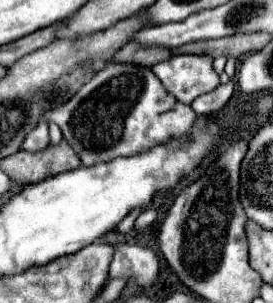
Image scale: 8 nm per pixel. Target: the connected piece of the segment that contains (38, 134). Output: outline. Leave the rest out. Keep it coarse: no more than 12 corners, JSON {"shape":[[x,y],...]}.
{"shape":[[40,121],[24,139],[22,149],[44,151],[50,145],[48,125]]}

